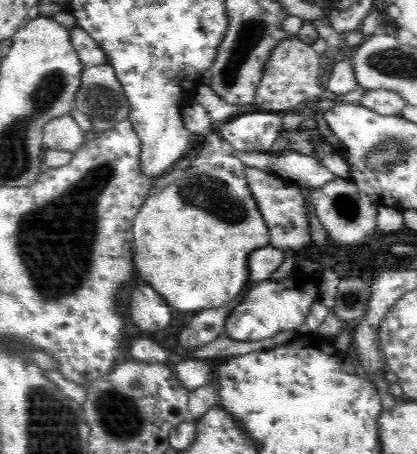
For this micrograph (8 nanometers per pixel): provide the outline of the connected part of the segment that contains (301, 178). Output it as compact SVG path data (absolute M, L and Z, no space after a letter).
M223 141L223 149L235 155L248 167L257 167L272 175L295 180L300 186L316 189L332 181L334 175L325 165L312 157L306 157L293 149L282 153L236 151L228 142Z

